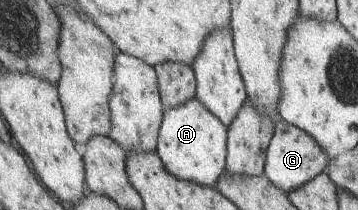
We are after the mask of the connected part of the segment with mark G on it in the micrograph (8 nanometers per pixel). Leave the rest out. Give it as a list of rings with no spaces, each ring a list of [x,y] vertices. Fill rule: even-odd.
[[[281,118],[275,126],[275,134],[271,141],[267,160],[265,163],[265,174],[280,189],[286,193],[293,192],[302,184],[308,184],[316,176],[327,171],[331,163],[329,153],[312,137],[307,131],[292,125],[289,121]]]

